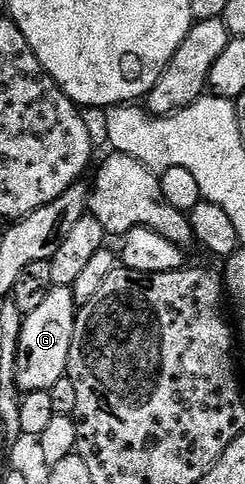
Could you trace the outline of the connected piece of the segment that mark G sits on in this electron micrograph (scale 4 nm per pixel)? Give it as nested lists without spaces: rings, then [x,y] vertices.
[[[70,288],[49,290],[45,303],[24,315],[17,346],[17,386],[20,392],[50,392],[51,387],[67,374],[76,315],[75,294]]]

